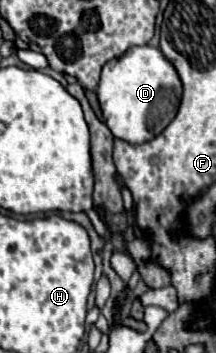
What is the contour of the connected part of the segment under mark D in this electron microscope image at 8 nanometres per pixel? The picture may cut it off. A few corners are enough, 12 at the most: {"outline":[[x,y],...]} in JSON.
{"outline":[[159,49],[103,67],[111,133],[137,145],[173,121],[181,79]]}

